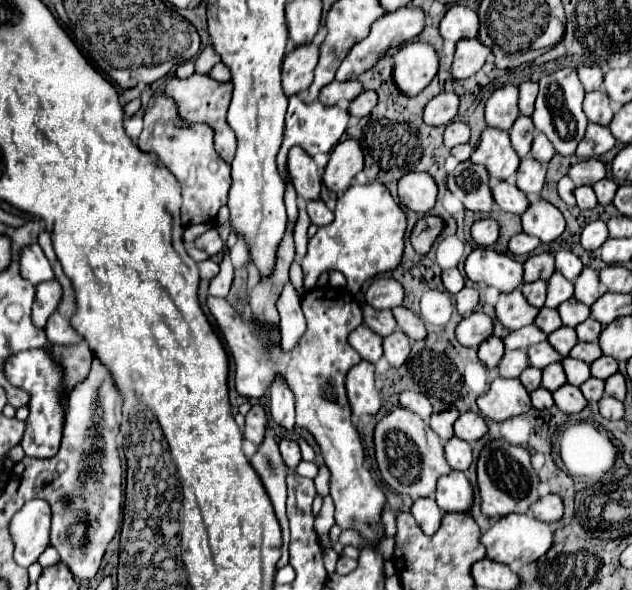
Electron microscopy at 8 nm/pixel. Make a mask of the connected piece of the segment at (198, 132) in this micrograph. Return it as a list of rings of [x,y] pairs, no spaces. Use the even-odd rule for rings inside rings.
[[[156,96],[152,108],[144,114],[144,130],[138,138],[138,146],[144,152],[154,152],[162,164],[178,178],[182,184],[182,224],[202,224],[212,222],[218,216],[218,210],[228,200],[230,190],[230,164],[226,164],[214,150],[214,130],[206,124],[180,126],[178,106],[170,96]]]

